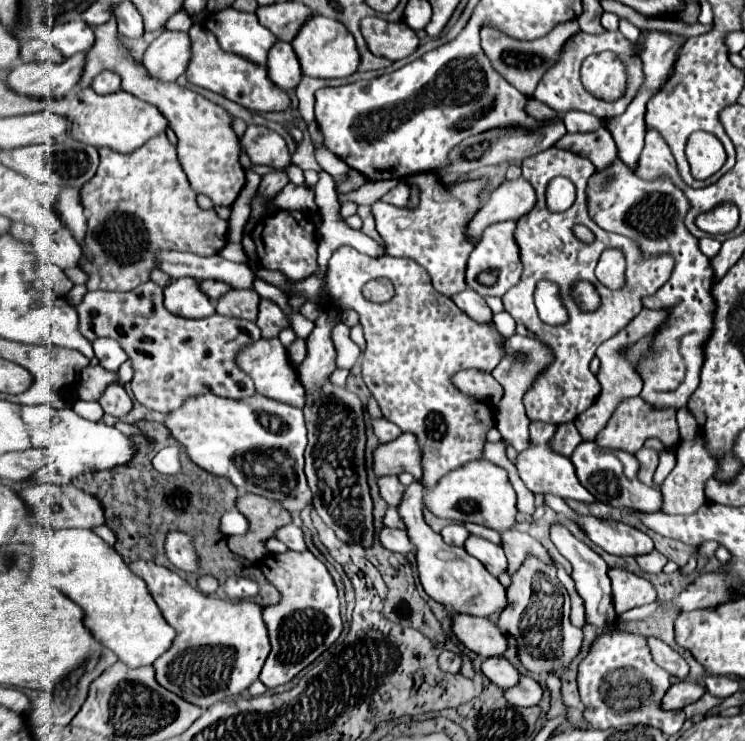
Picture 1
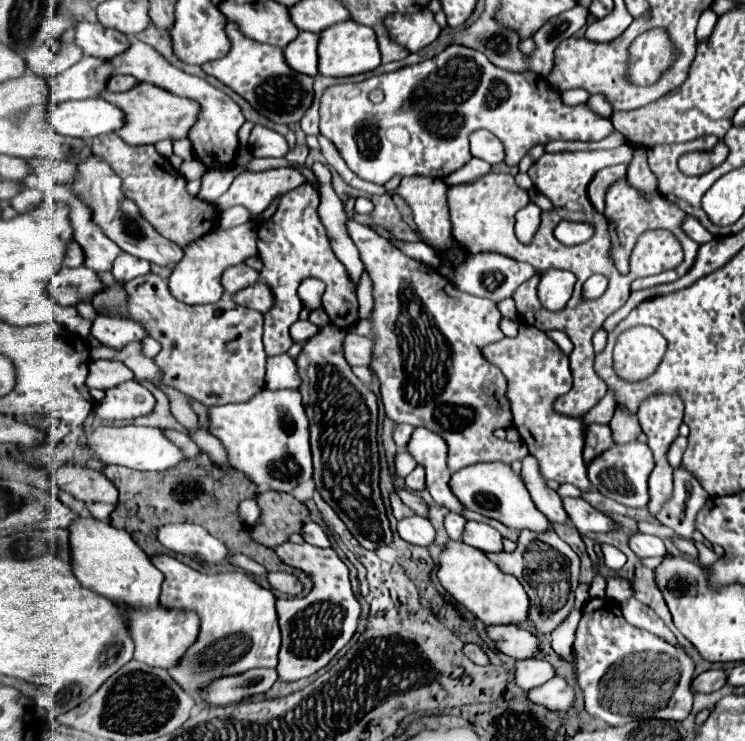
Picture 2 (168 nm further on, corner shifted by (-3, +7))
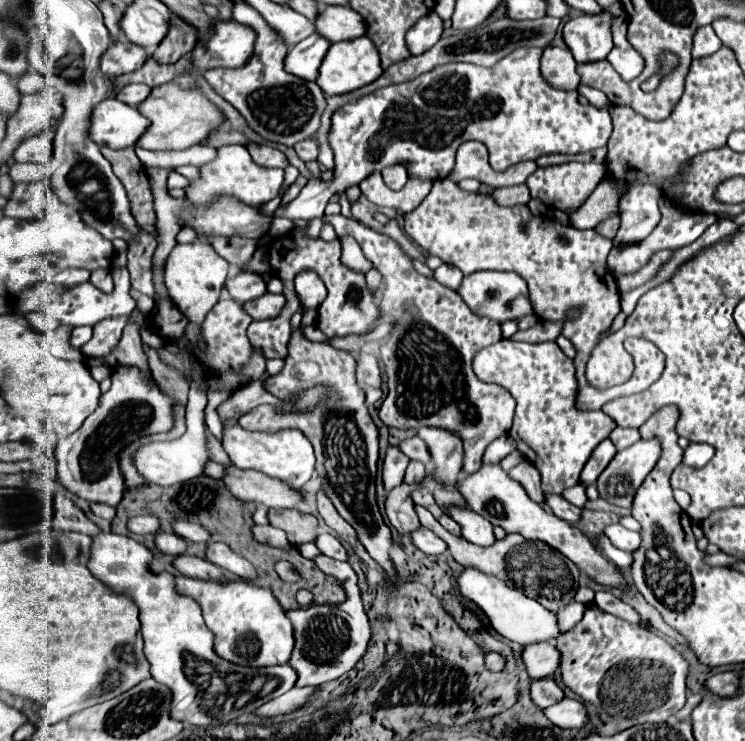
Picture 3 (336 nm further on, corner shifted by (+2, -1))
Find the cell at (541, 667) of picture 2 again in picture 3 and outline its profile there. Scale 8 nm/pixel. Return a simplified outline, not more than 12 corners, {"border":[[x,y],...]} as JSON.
{"border":[[553,678],[531,680],[531,700],[547,708],[563,690]]}

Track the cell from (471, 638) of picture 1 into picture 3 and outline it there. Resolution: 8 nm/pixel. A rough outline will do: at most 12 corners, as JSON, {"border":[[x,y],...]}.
{"border":[[545,642],[527,644],[521,660],[531,678],[551,676],[559,652]]}

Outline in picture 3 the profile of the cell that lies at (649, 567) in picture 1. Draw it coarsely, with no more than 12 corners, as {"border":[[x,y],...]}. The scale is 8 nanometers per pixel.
{"border":[[621,524],[605,528],[607,538],[619,550],[629,554],[641,546],[639,532]]}

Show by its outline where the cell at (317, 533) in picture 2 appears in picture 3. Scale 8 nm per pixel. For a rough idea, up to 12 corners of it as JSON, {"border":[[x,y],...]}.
{"border":[[329,532],[317,534],[315,546],[329,558],[347,560],[345,546]]}

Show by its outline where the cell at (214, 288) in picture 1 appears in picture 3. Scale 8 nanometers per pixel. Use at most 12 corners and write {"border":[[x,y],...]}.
{"border":[[239,272],[225,282],[239,304],[265,294],[255,272]]}

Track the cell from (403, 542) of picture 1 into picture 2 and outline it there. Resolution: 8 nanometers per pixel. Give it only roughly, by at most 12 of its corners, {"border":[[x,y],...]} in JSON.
{"border":[[428,518],[398,522],[398,534],[416,546],[430,546],[436,530]]}

